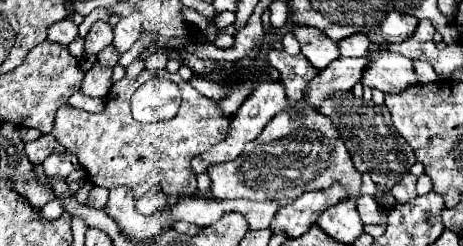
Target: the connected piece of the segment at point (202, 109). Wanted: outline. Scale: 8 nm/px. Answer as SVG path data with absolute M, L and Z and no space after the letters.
M143 70L135 80L123 78L115 82L111 86L107 106L99 114L73 108L71 104L61 106L61 110L57 110L53 132L25 144L27 158L33 164L43 162L53 152L53 148L61 144L65 146L65 150L77 154L79 162L89 170L91 182L95 186L129 186L135 198L143 196L155 184L159 184L165 194L197 194L197 174L191 168L191 160L203 150L221 142L225 134L229 134L231 118L221 114L219 106L213 100L201 96L197 90L191 90L191 100L187 100L187 106L179 108L175 118L151 124L133 120L129 108L131 96L153 76L155 74Z

